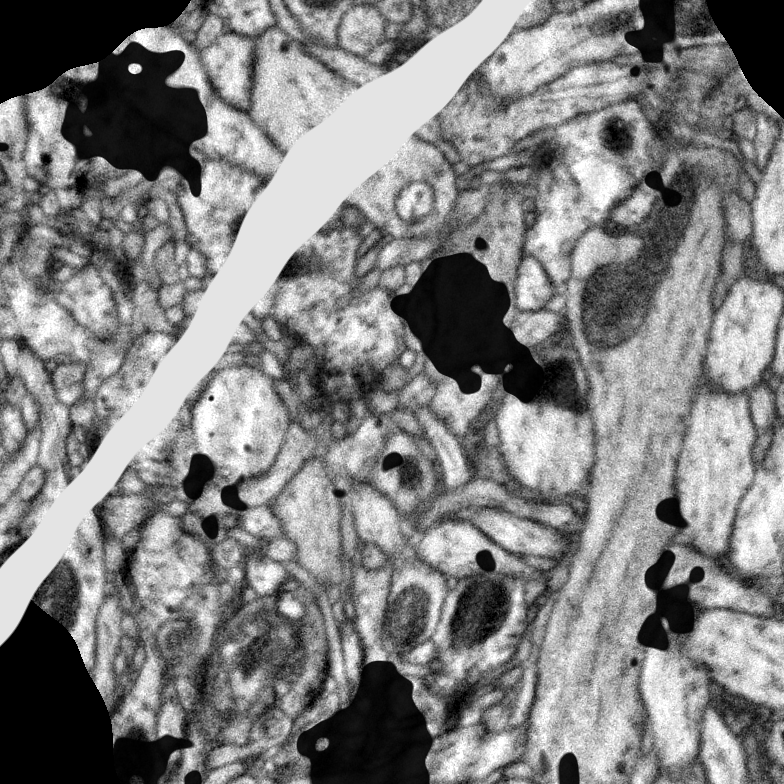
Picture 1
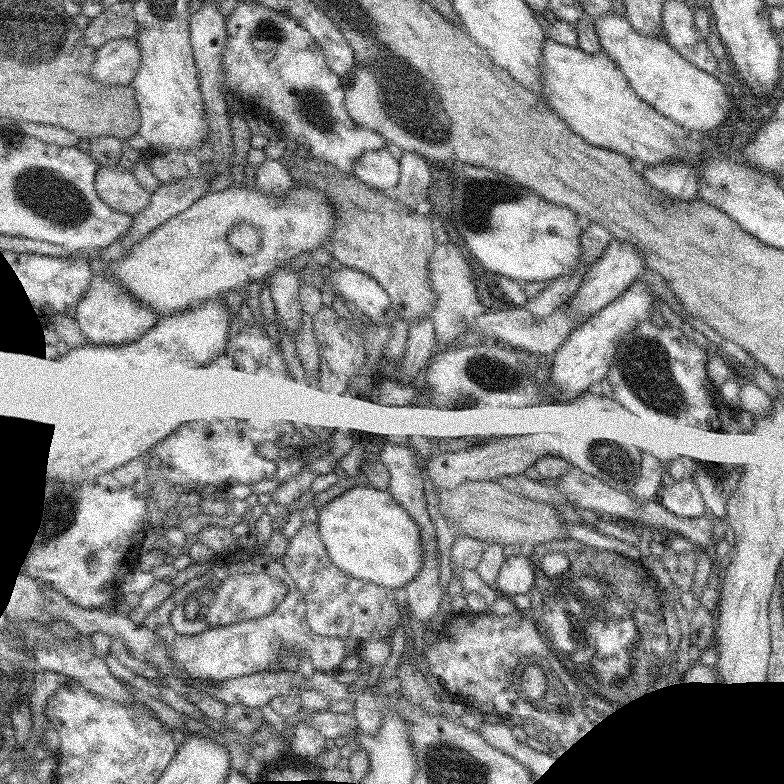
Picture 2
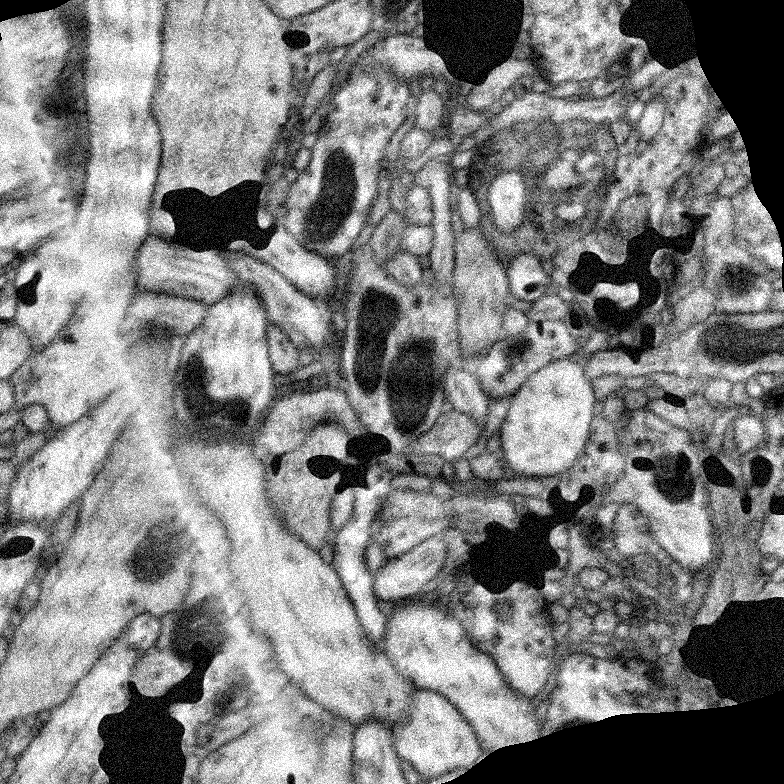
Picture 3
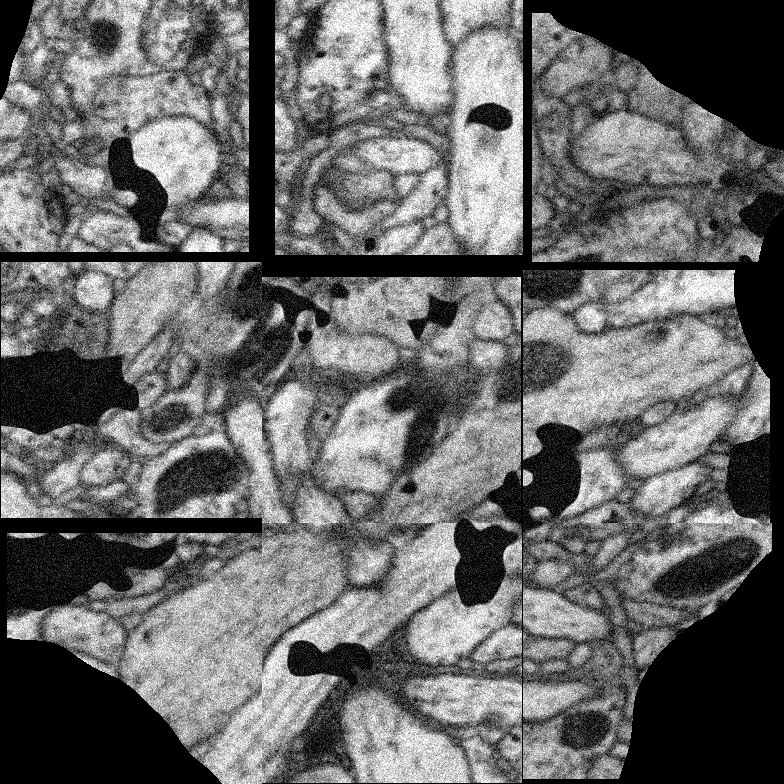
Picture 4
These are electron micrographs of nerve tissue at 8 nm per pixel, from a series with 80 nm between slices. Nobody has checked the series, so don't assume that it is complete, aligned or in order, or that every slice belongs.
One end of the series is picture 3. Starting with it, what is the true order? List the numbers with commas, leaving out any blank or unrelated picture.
3, 4, 2, 1

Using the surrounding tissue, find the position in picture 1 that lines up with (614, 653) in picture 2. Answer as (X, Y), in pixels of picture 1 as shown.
(238, 699)

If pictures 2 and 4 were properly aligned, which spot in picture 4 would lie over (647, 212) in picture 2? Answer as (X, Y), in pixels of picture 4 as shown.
(356, 538)

